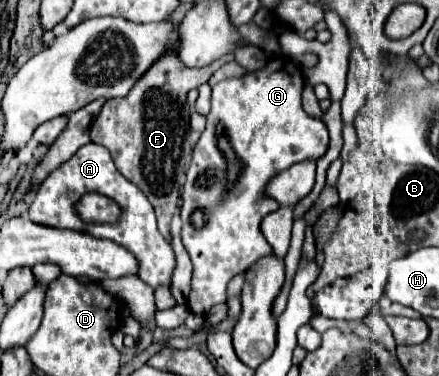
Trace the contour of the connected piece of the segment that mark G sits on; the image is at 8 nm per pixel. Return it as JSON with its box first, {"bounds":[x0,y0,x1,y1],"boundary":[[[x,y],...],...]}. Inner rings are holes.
{"bounds":[181,58,327,316],"boundary":[[[289,58],[269,60],[261,70],[247,72],[239,78],[225,78],[213,86],[207,126],[193,148],[193,160],[189,164],[187,182],[181,194],[181,238],[193,262],[191,292],[187,298],[187,306],[193,314],[207,316],[215,304],[225,302],[227,282],[235,274],[251,268],[259,258],[273,254],[271,244],[261,232],[261,220],[277,210],[277,202],[265,194],[269,180],[301,160],[321,158],[327,150],[327,126],[321,120],[311,118],[301,106],[303,86],[303,70],[297,68]]]}

